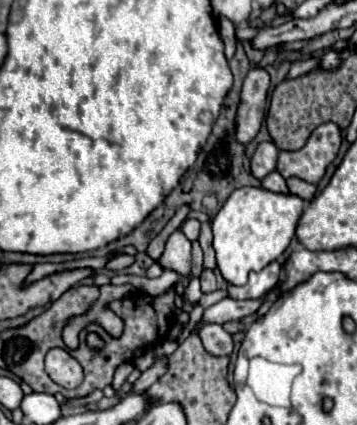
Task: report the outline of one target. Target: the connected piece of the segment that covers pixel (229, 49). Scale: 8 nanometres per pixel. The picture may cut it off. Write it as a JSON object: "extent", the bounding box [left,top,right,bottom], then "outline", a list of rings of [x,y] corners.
{"extent":[217,18,237,60],"outline":[[[221,18],[217,22],[217,28],[219,28],[219,38],[223,40],[223,46],[225,46],[225,56],[227,56],[227,60],[231,60],[235,54],[235,46],[237,46],[235,26],[227,18]]]}

